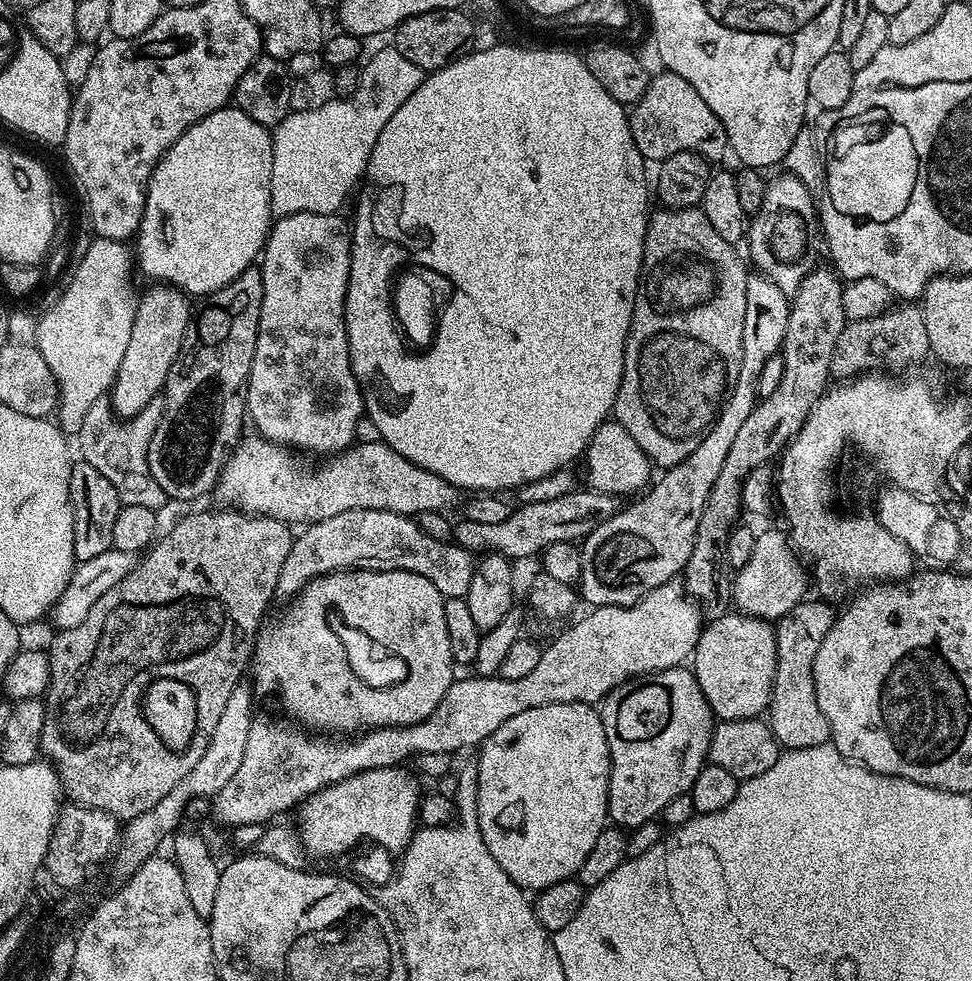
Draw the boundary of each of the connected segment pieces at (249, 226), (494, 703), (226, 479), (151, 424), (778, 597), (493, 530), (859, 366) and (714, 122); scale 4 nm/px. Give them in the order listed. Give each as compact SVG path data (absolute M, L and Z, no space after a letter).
M235 106L218 109L214 114L202 118L194 126L190 126L170 146L170 150L158 163L148 180L148 193L146 194L146 206L142 214L140 230L134 237L134 260L138 265L138 272L144 276L149 276L152 282L159 282L164 286L179 288L181 292L189 297L207 298L211 292L216 292L220 288L225 288L238 274L242 274L247 268L253 267L257 263L264 247L264 241L268 238L268 230L274 223L274 213L270 202L270 178L272 177L272 132L264 125L254 122L250 114L246 114Z
M679 579L650 590L650 594L630 606L601 604L588 611L592 612L586 613L573 628L558 633L548 645L543 645L530 674L513 680L498 674L469 674L465 680L453 679L442 702L434 706L434 714L417 724L370 728L351 738L341 738L336 734L313 734L296 722L257 715L250 726L250 739L246 741L238 771L211 797L217 822L228 824L229 829L243 824L267 825L292 807L293 811L307 796L359 772L394 768L422 754L458 754L463 748L475 749L502 722L510 722L514 714L534 710L534 706L599 705L604 695L622 682L649 672L681 667L695 652L702 627L700 608L684 591Z
M259 434L251 435L245 435L232 449L216 483L214 497L220 503L217 505L225 509L236 509L254 516L269 516L282 520L289 526L307 526L322 518L334 518L334 514L342 514L342 510L386 510L418 518L424 512L444 512L456 504L458 489L446 482L446 478L438 478L438 474L430 474L430 470L414 466L414 462L402 458L402 454L383 442L353 443L345 452L337 452L331 458L321 459L317 468L307 468L300 464L301 457L293 449L276 444L273 440L265 440Z
M103 396L90 406L85 421L76 433L82 452L81 459L101 471L113 483L123 504L150 506L160 510L163 509L163 504L169 503L169 498L162 490L162 486L158 486L154 474L150 474L148 461L150 438L154 438L154 430L158 430L158 422L163 413L163 399L157 398L148 403L138 414L119 418L112 408L111 399Z
M768 528L757 535L754 550L750 550L750 562L735 569L731 603L735 611L742 612L745 616L756 616L760 620L775 622L790 614L790 610L794 610L794 606L798 606L809 595L808 588L810 592L805 569L804 572L800 569L796 552L788 545L787 538L778 529Z
M577 490L553 498L551 502L530 502L513 507L506 522L470 522L460 518L452 525L452 540L473 554L499 554L513 562L528 560L543 548L551 549L558 542L580 542L602 522L618 511L618 500L604 492Z
M900 302L877 316L845 323L842 334L838 334L838 342L834 342L832 376L843 382L877 370L892 374L897 370L911 369L908 367L915 360L928 355L926 322L919 307L912 302Z
M660 70L657 76L655 73L649 79L646 94L642 94L637 104L631 105L628 125L634 146L638 146L648 162L659 162L679 152L697 152L709 162L717 162L729 151L726 130L718 114L706 106L702 94L698 94L686 78L667 70Z

